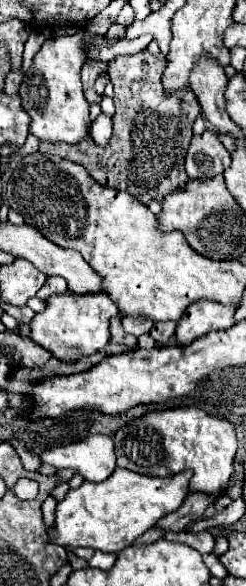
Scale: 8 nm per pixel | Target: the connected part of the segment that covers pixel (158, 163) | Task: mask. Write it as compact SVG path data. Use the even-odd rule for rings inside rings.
M149 50L117 56L109 62L107 74L115 88L115 114L113 114L113 136L107 146L97 146L91 136L85 136L77 144L53 144L41 142L39 150L45 154L57 154L69 162L81 164L97 178L99 184L127 190L137 196L141 204L151 200L161 202L169 192L181 188L187 182L183 158L193 138L193 122L201 112L193 90L185 88L177 94L165 94L161 84L163 70L167 66L165 54L151 54ZM137 130L137 152L133 148L133 132Z

